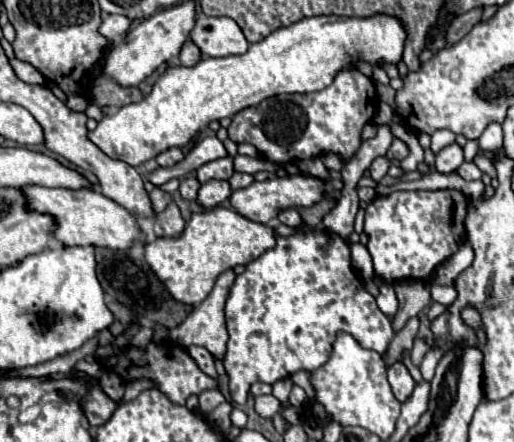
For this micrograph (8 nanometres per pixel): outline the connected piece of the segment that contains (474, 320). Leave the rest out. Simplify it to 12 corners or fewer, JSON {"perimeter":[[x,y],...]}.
{"perimeter":[[464,308],[462,318],[468,326],[478,332],[484,340],[484,332],[480,328],[480,316],[474,308]]}

